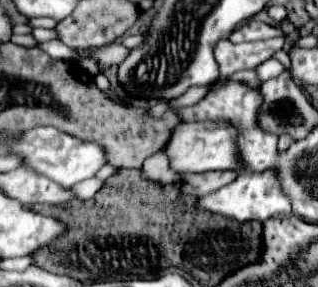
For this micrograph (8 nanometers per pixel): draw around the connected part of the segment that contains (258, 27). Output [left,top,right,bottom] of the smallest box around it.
[230,21,286,43]

